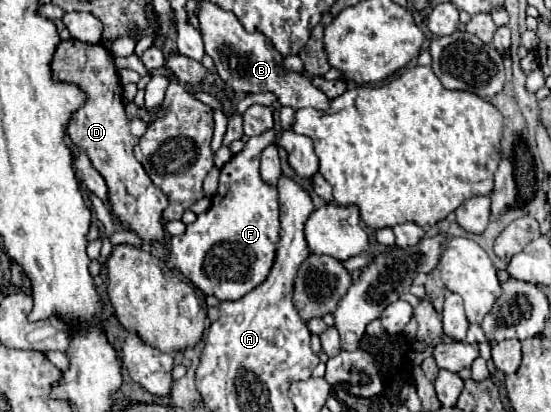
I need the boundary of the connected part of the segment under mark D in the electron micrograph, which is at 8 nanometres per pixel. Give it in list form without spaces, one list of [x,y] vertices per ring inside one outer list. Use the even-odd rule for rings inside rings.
[[[77,39],[61,41],[53,59],[53,77],[77,83],[87,93],[85,107],[81,107],[81,111],[73,115],[73,123],[69,123],[69,139],[73,139],[73,143],[87,153],[93,167],[105,175],[105,181],[109,183],[109,209],[113,217],[127,229],[135,231],[143,241],[163,241],[165,229],[161,213],[167,207],[167,197],[153,185],[143,165],[133,155],[135,137],[129,131],[129,119],[123,105],[123,87],[111,51],[99,43],[89,45]]]

